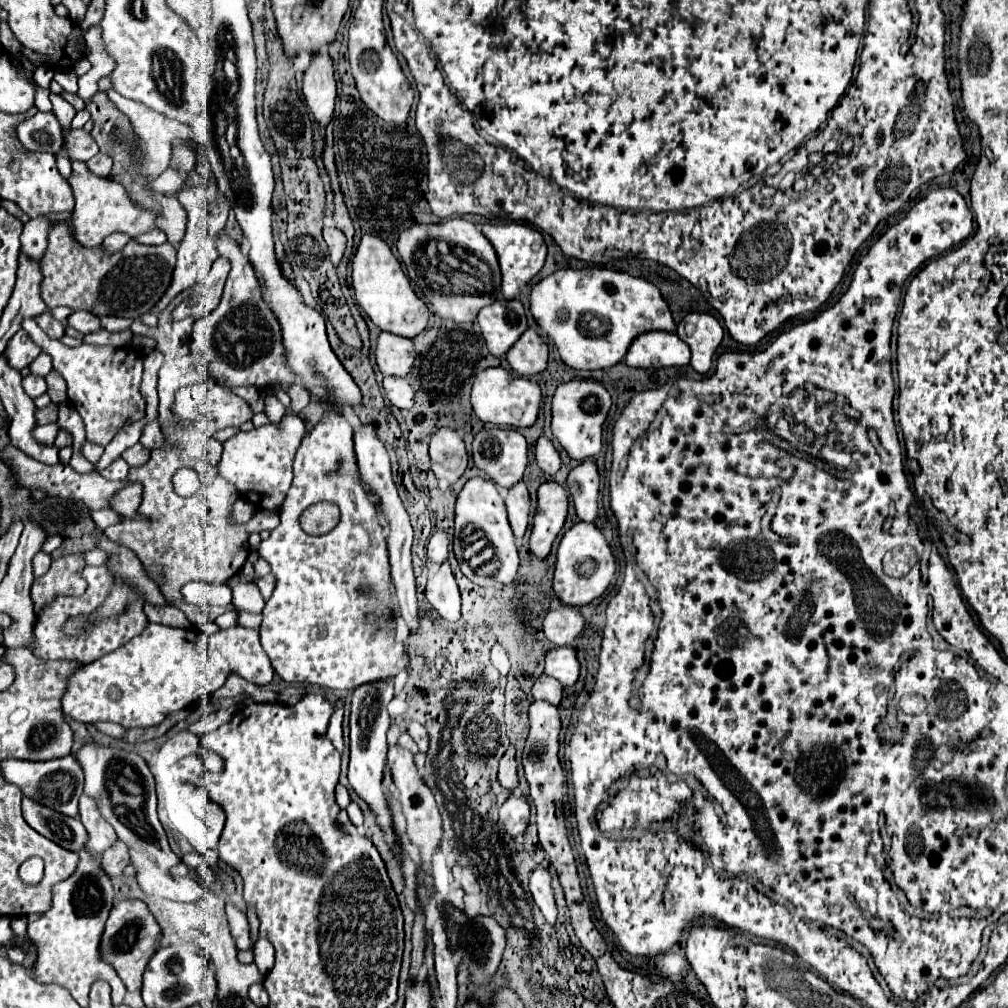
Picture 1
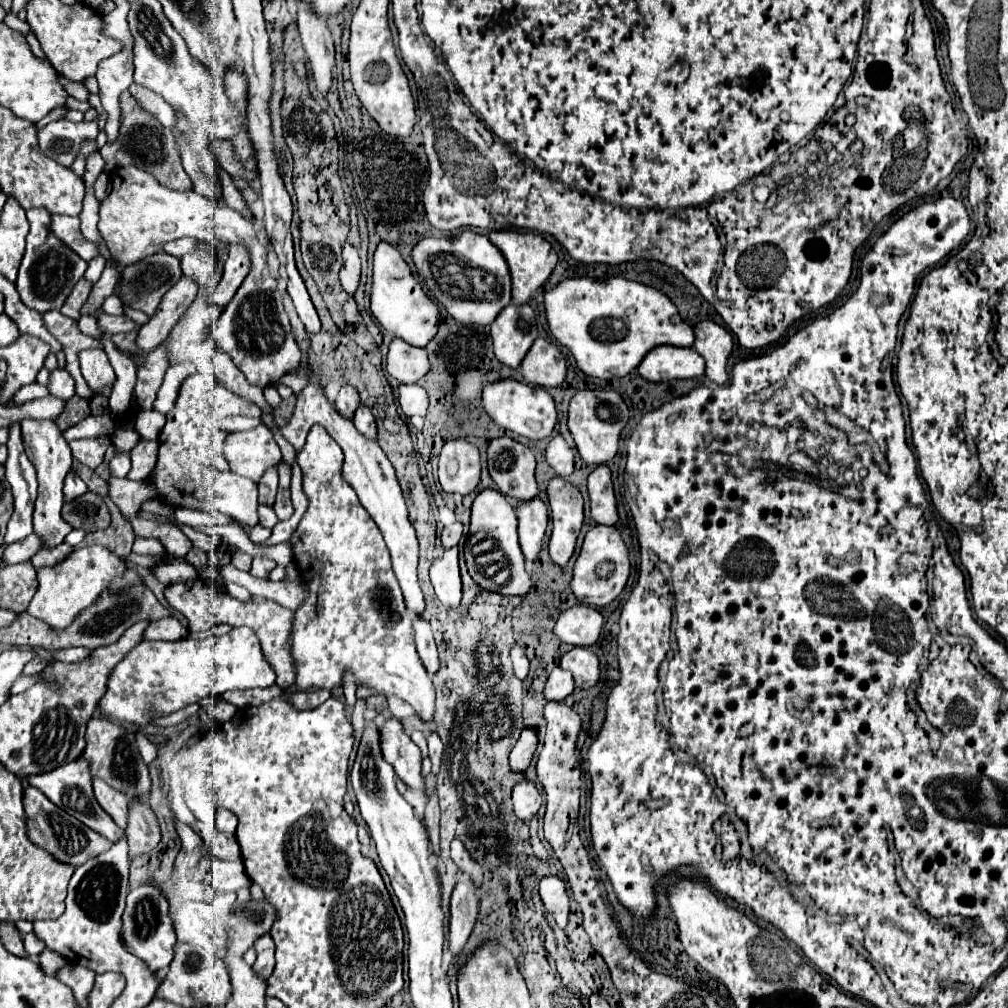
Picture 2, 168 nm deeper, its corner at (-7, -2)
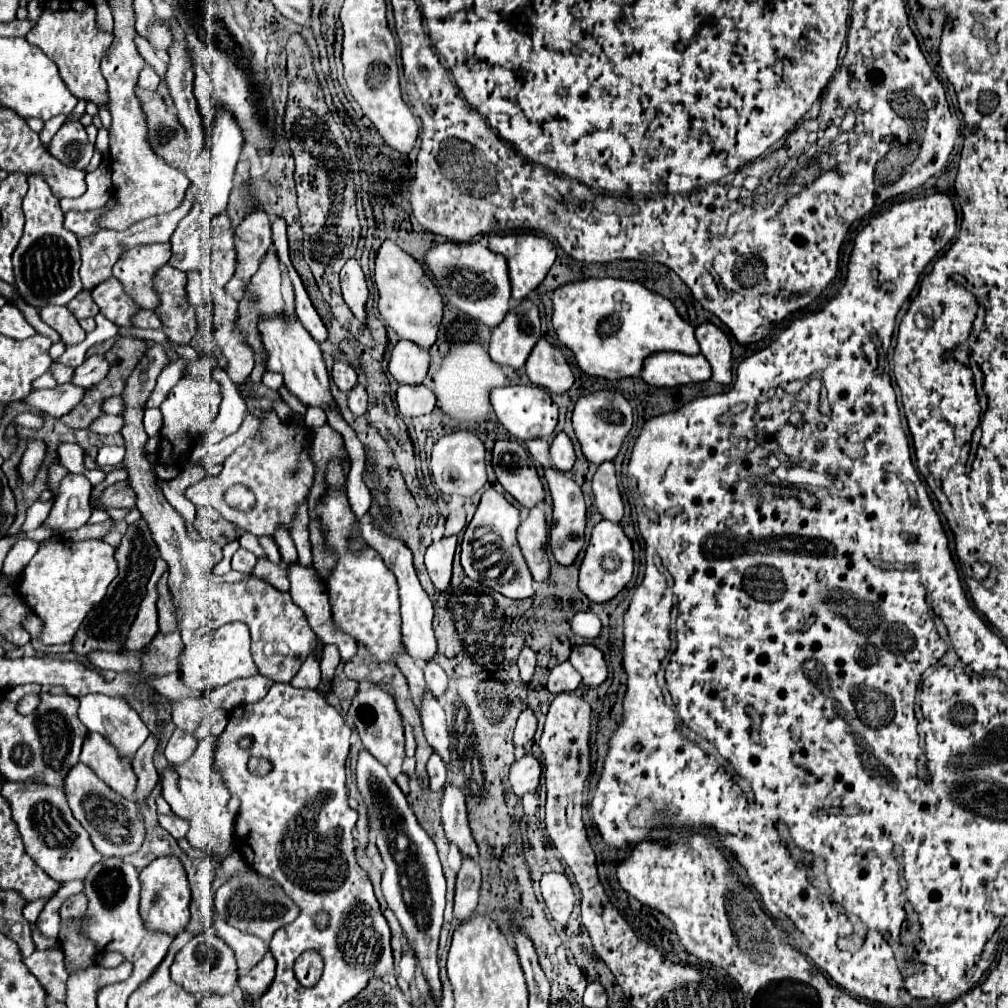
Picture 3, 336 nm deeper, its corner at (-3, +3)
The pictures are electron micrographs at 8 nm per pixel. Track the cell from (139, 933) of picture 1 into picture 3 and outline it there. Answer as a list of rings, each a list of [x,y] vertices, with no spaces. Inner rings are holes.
[[[173,856],[157,858],[139,872],[139,882],[141,882],[139,912],[147,930],[165,932],[171,936],[181,934],[189,922],[189,884],[181,862]]]

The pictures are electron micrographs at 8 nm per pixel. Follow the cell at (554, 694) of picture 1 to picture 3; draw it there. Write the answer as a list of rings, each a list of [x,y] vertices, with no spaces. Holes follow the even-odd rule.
[[[563,662],[563,664],[557,664],[551,670],[549,682],[547,682],[547,690],[553,692],[553,694],[571,692],[571,690],[577,690],[579,684],[581,684],[579,672],[575,672],[575,668],[569,662]]]

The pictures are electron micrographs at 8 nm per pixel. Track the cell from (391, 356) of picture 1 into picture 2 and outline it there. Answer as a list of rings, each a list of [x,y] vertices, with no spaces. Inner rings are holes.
[[[393,339],[387,355],[387,373],[399,383],[417,383],[429,371],[427,351],[405,343],[403,339]]]

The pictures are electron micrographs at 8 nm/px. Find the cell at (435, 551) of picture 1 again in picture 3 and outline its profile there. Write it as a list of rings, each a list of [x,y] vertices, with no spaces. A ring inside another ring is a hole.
[[[457,510],[457,512],[451,512],[447,516],[447,522],[445,522],[445,536],[453,536],[453,534],[459,534],[465,526],[465,512],[463,510]]]

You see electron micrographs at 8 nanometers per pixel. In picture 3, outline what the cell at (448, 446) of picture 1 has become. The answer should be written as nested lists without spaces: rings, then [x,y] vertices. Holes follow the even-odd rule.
[[[457,430],[439,438],[431,452],[431,474],[443,494],[473,496],[487,482],[483,442],[473,432],[467,430]]]

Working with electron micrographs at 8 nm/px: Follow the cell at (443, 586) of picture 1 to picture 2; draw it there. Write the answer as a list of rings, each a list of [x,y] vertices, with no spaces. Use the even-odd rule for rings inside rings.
[[[457,547],[445,549],[443,557],[429,567],[429,575],[439,601],[457,607],[461,603],[461,575],[457,565]]]

